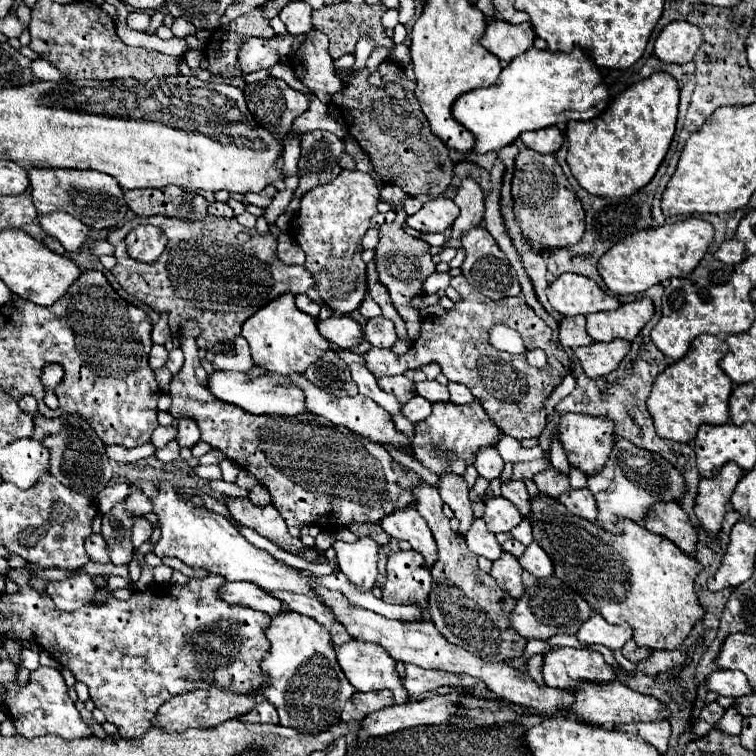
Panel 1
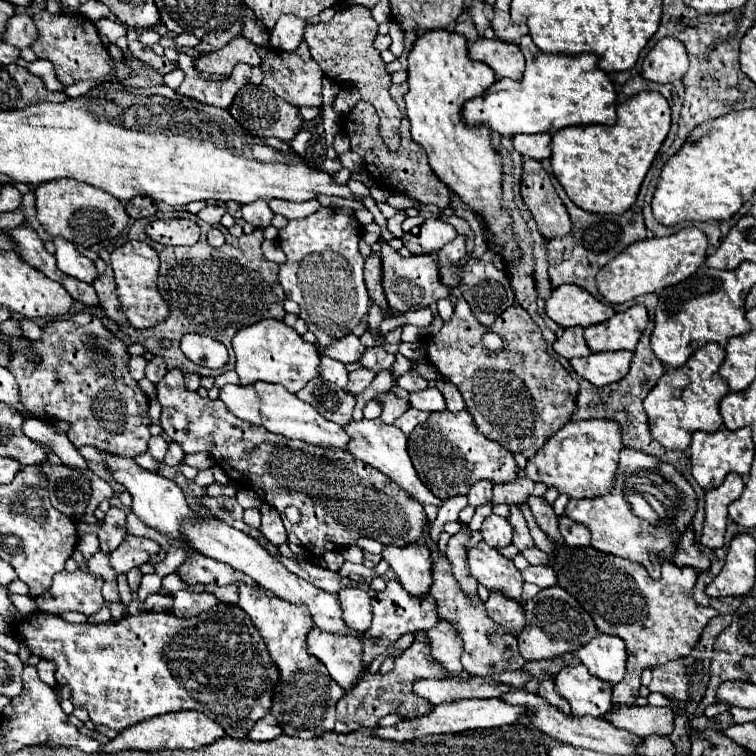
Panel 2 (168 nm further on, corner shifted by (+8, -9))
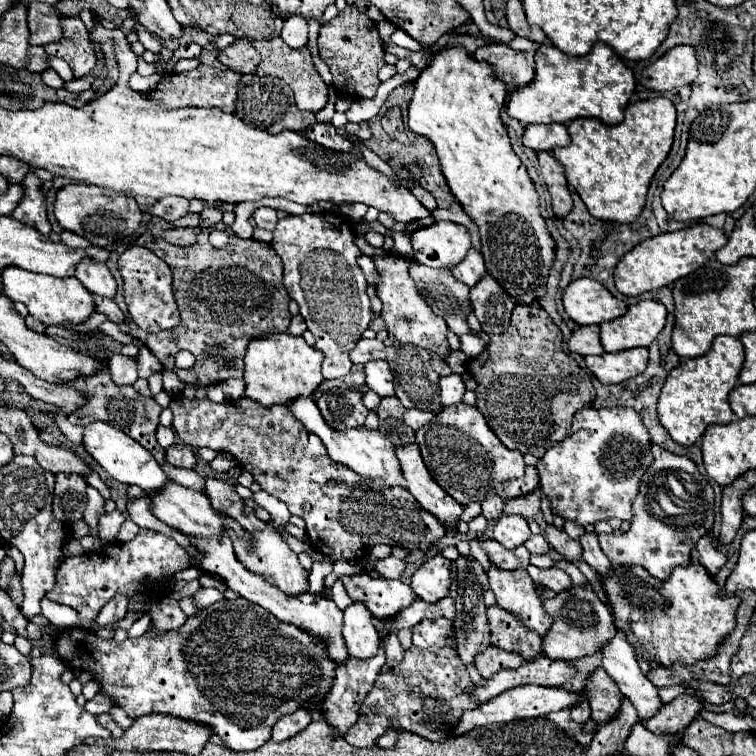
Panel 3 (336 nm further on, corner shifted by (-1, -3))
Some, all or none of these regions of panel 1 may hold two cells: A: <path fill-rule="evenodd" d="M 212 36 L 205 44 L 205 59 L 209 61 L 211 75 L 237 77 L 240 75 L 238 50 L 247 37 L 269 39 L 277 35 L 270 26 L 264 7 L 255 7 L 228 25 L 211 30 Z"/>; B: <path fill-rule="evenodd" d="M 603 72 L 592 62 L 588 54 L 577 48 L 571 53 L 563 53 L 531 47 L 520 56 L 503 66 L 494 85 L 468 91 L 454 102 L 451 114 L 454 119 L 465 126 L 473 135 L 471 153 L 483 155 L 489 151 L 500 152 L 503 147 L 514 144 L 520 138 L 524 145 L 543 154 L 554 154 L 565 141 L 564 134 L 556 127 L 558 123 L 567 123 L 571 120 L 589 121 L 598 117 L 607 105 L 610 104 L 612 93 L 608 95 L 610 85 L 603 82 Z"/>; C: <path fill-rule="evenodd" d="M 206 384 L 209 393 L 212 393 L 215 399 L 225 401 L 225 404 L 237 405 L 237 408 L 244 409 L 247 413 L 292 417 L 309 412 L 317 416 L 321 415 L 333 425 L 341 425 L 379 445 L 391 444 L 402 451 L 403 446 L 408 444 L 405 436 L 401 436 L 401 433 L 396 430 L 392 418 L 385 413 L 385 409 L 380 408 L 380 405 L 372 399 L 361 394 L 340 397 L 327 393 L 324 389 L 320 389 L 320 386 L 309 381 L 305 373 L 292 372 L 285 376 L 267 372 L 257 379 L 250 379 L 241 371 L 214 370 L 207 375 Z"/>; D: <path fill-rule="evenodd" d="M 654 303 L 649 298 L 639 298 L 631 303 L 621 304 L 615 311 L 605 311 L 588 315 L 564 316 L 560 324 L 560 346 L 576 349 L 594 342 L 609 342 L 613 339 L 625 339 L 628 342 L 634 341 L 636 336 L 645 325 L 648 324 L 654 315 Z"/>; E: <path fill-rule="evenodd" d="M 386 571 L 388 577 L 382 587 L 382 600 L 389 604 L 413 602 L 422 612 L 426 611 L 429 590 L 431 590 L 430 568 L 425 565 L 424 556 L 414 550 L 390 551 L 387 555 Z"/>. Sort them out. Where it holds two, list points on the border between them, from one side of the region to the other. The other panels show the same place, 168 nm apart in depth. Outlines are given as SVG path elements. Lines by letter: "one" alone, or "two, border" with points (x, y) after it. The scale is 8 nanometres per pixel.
A: one
B: two, border (555, 126), (550, 125), (535, 130), (524, 130), (519, 137)
C: two, border (287, 376), (303, 392), (303, 405), (307, 411)
D: two, border (585, 316), (585, 330), (595, 341)
E: one

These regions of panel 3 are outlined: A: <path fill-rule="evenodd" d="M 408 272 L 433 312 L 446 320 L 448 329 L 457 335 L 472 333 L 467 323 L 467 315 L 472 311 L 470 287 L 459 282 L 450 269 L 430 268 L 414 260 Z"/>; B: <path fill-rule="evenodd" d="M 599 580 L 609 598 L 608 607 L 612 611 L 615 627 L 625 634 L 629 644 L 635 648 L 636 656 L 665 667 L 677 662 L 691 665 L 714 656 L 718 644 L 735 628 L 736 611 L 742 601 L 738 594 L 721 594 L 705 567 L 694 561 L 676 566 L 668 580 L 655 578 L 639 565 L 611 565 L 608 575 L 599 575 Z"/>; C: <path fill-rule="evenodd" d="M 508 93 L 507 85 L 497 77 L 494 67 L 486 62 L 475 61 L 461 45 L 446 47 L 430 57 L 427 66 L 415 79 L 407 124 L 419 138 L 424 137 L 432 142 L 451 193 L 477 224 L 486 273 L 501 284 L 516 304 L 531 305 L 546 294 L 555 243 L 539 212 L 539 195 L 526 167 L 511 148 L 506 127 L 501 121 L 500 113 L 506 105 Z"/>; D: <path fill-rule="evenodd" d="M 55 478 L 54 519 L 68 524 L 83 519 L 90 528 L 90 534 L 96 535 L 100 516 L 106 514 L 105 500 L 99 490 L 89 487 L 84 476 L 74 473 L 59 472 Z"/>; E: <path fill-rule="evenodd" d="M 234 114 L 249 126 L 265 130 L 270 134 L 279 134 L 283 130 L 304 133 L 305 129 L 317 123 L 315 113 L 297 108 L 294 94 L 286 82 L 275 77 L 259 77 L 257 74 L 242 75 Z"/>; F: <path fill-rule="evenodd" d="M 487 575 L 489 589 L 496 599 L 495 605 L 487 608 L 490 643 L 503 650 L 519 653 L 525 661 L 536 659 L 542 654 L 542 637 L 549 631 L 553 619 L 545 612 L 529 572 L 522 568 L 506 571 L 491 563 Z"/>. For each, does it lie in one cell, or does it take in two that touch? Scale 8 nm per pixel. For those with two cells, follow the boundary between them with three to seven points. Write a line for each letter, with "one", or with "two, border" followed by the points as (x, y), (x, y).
A: one
B: one
C: one
D: two, border (88, 486), (85, 492), (87, 500), (82, 512), (83, 518)
E: one
F: two, border (496, 602), (500, 607), (512, 612), (524, 626), (542, 636)

